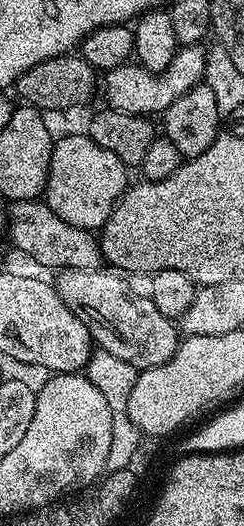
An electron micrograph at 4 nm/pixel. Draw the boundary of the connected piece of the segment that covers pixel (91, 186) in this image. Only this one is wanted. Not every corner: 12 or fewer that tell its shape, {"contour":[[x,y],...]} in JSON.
{"contour":[[84,132],[58,136],[43,200],[97,231],[127,166]]}

